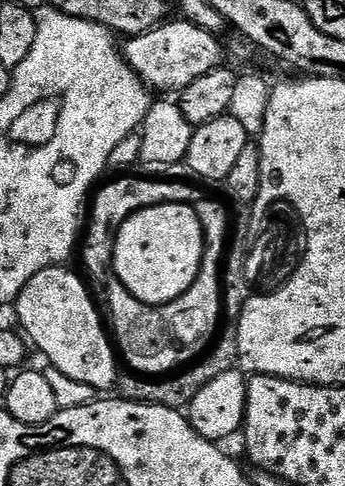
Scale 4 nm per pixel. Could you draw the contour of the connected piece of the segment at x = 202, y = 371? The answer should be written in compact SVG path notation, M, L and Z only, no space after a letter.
M226 321L221 324L220 330L212 346L193 363L161 377L143 377L137 373L126 373L119 378L116 387L121 398L129 399L131 403L155 403L161 407L173 407L186 409L197 393L208 385L210 381L239 366L238 350L238 324L234 321Z

